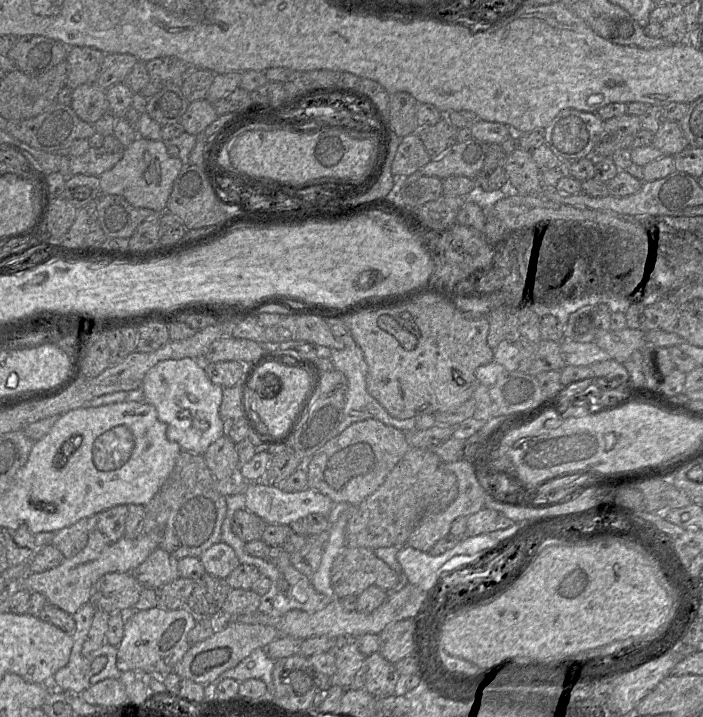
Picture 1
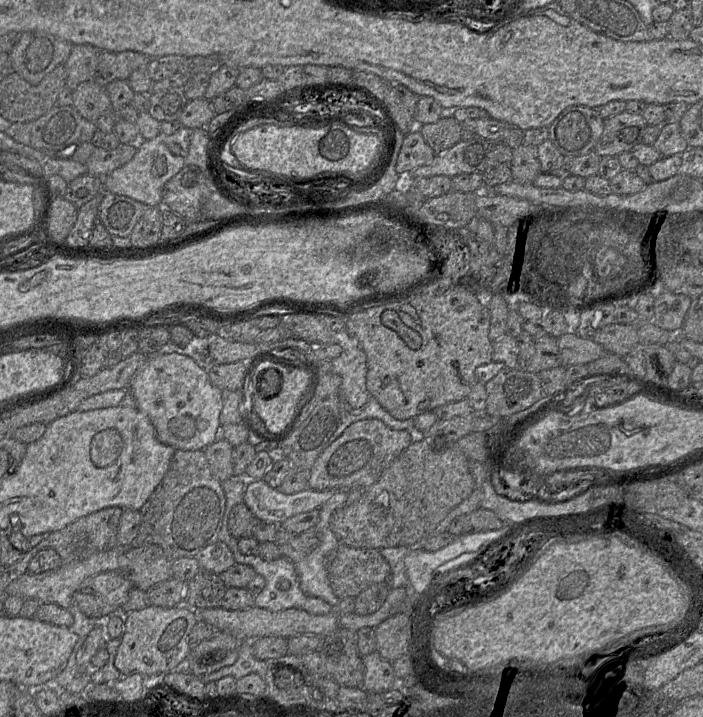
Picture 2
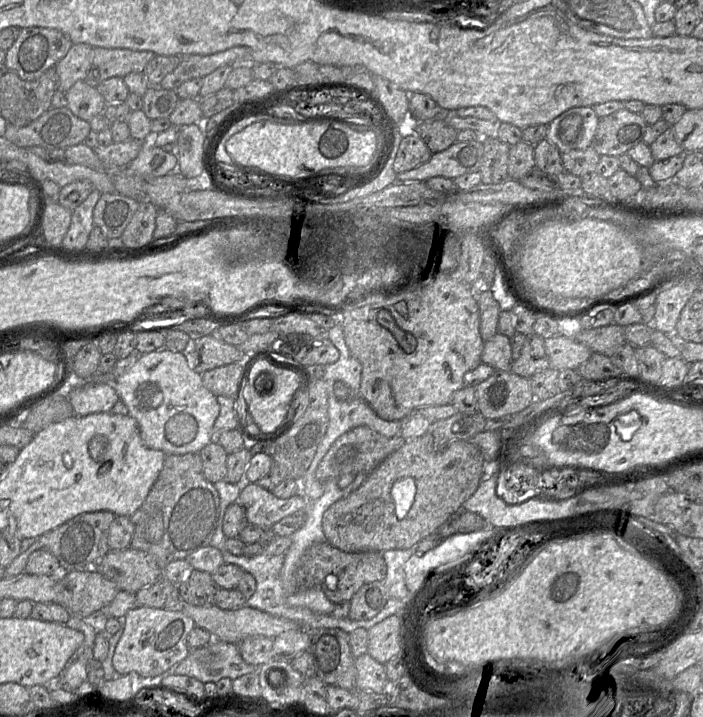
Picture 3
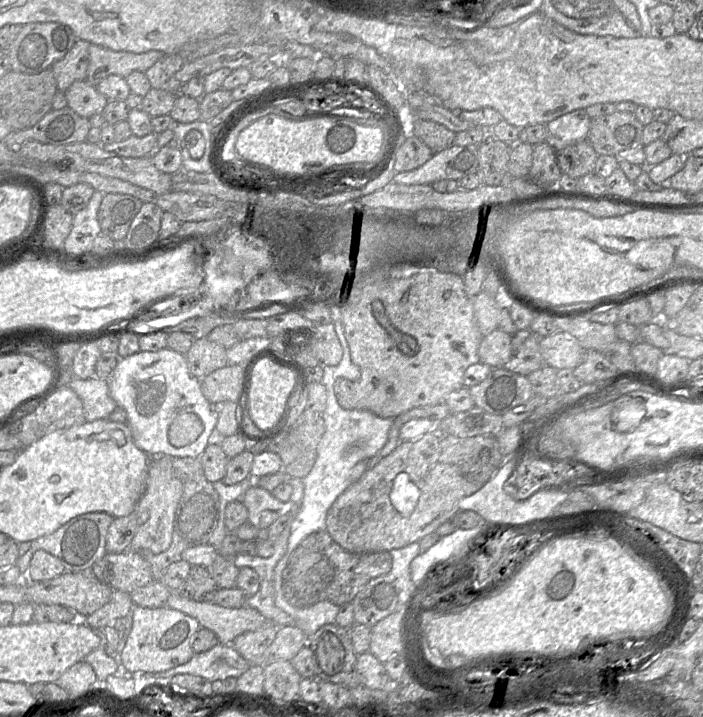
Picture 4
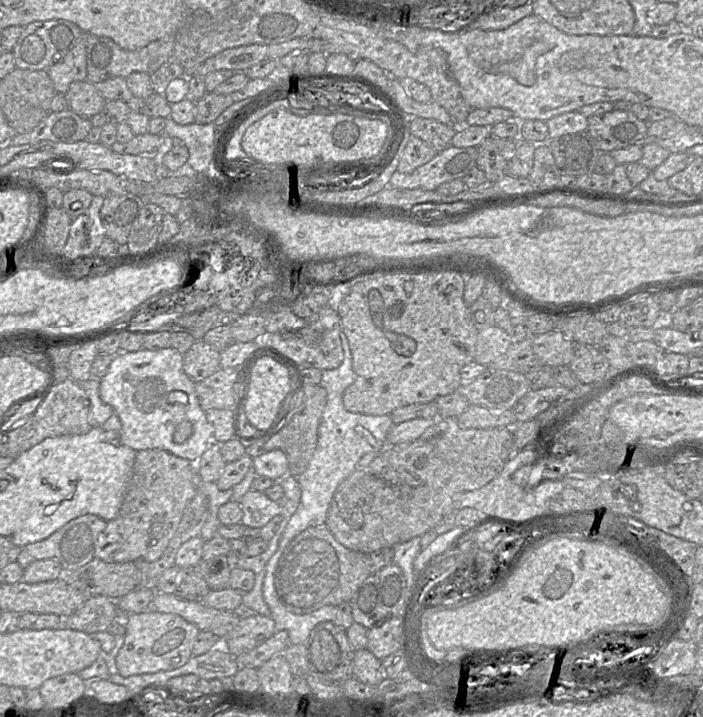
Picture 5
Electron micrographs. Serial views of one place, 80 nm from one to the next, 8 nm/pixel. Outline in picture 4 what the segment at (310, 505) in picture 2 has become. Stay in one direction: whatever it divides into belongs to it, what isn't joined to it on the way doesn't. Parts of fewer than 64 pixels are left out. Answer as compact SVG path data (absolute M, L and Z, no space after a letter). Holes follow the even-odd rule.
M251 484L241 501L248 511L248 522L258 529L268 528L274 521L293 512L290 501L280 501L271 492Z

